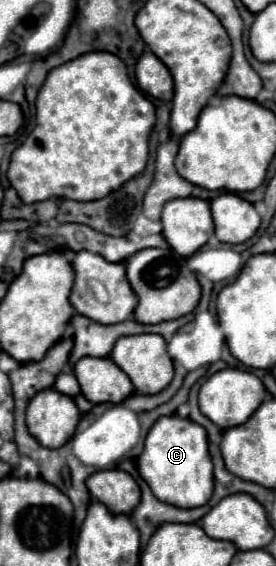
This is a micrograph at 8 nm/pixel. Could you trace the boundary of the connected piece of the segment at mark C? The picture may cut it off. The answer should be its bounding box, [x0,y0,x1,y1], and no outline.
[137,415,213,509]

